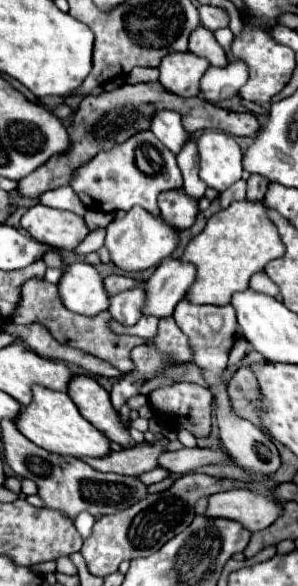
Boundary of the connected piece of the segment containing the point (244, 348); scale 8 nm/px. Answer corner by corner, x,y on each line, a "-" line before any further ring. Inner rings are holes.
238,331
243,337
242,341
236,344
230,354
228,359
228,368
232,369
236,363
239,363
242,357
248,352
248,343
244,340
244,335
241,331

